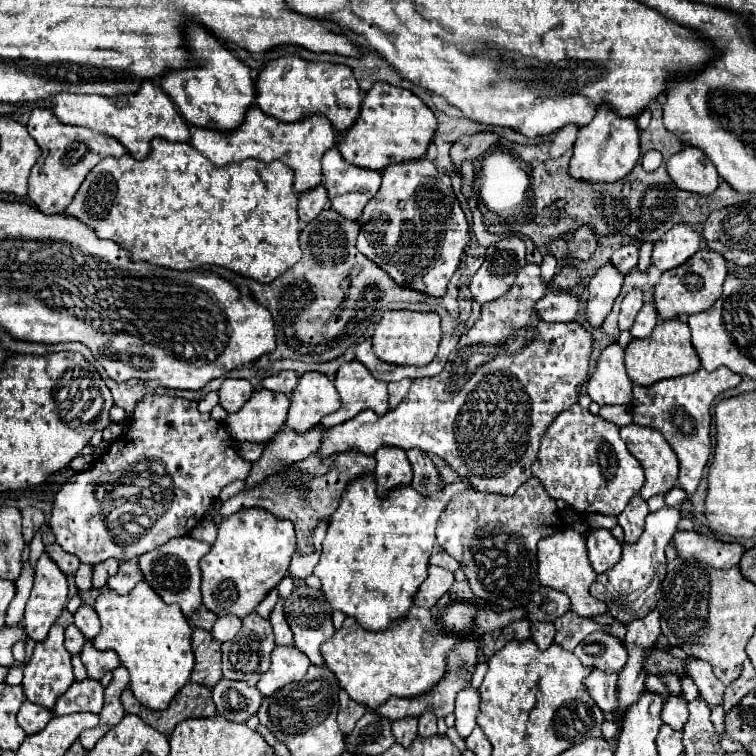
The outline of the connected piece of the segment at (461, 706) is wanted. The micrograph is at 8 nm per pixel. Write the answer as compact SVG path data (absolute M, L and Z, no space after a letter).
M474 688L458 692L456 696L454 716L456 716L456 730L462 738L466 738L476 728L476 712L480 710L478 700L480 700L480 694Z

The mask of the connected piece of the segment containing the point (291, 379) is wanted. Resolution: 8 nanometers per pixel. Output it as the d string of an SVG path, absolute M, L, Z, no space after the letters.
M280 372L280 374L264 378L262 386L268 390L274 390L274 392L280 390L282 394L292 394L296 382L298 382L298 376L294 372Z

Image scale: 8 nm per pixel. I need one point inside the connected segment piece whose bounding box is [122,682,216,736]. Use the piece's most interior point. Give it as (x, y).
(193, 701)

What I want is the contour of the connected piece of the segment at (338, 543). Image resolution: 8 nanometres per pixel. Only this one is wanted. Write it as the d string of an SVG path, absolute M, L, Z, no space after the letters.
M362 476L348 484L348 492L344 492L340 506L336 508L324 544L320 562L314 566L314 574L322 582L322 592L334 610L344 612L346 616L358 620L358 624L370 632L386 630L394 620L400 620L412 608L414 594L418 592L420 584L428 576L428 558L436 544L436 524L440 512L446 508L452 494L470 490L472 486L464 482L454 482L444 486L434 496L424 496L416 492L412 486L400 486L388 494L388 498L378 498L374 488L374 476Z

